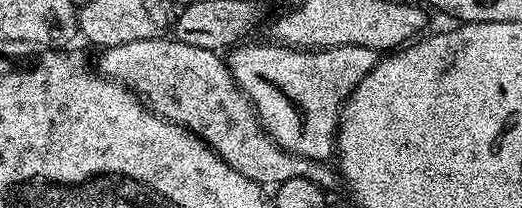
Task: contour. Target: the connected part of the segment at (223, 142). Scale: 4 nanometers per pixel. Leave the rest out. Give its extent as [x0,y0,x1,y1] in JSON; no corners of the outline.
[98,36,342,192]

